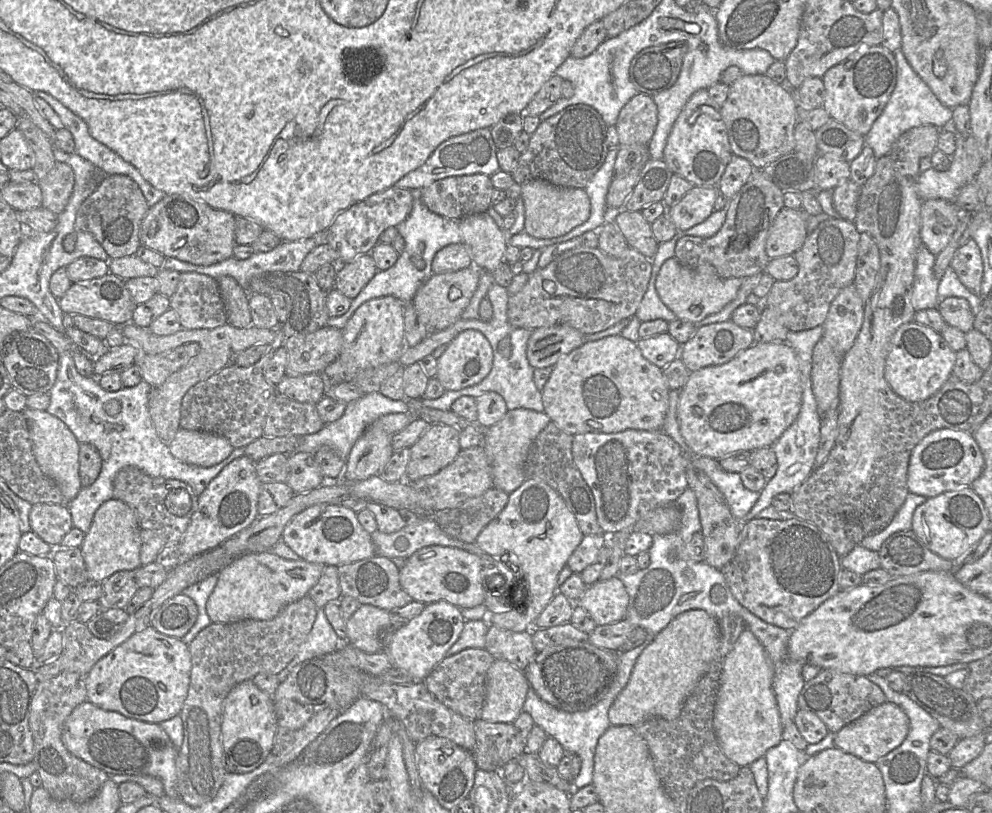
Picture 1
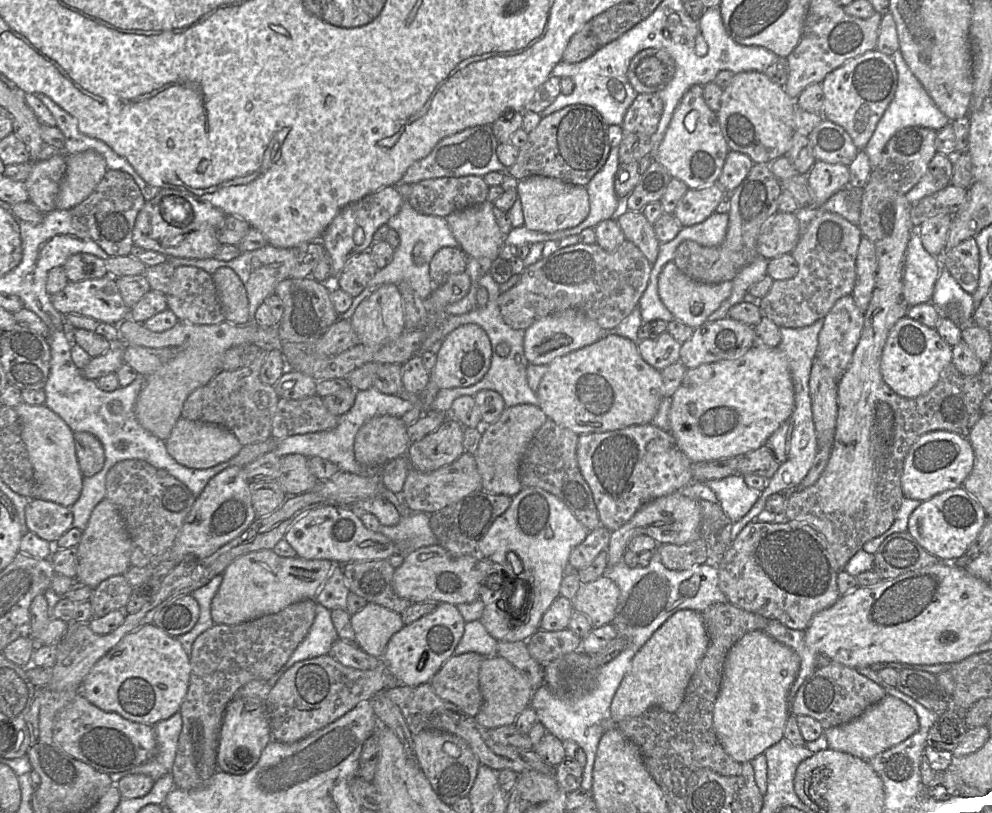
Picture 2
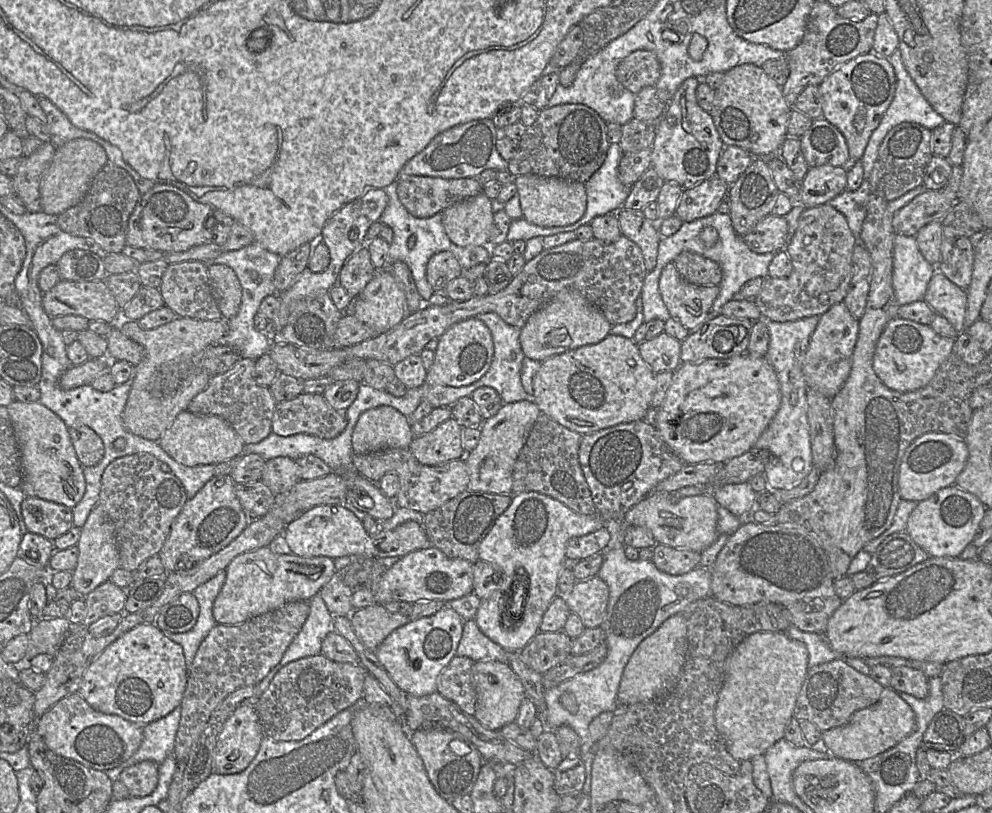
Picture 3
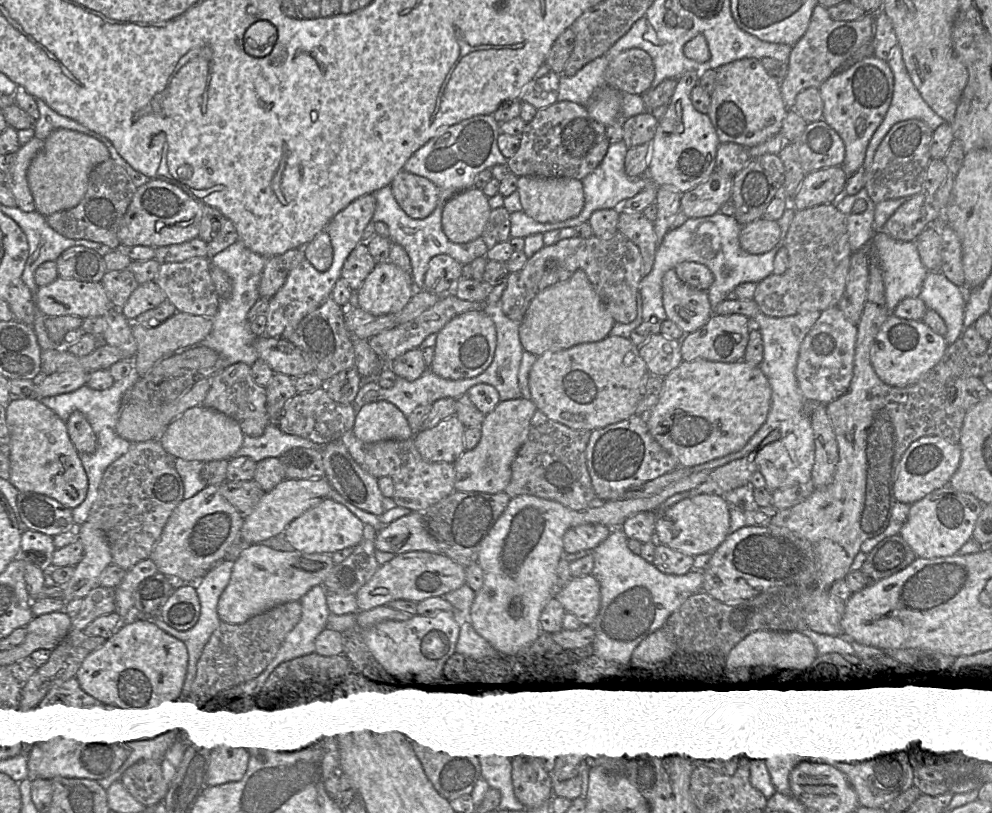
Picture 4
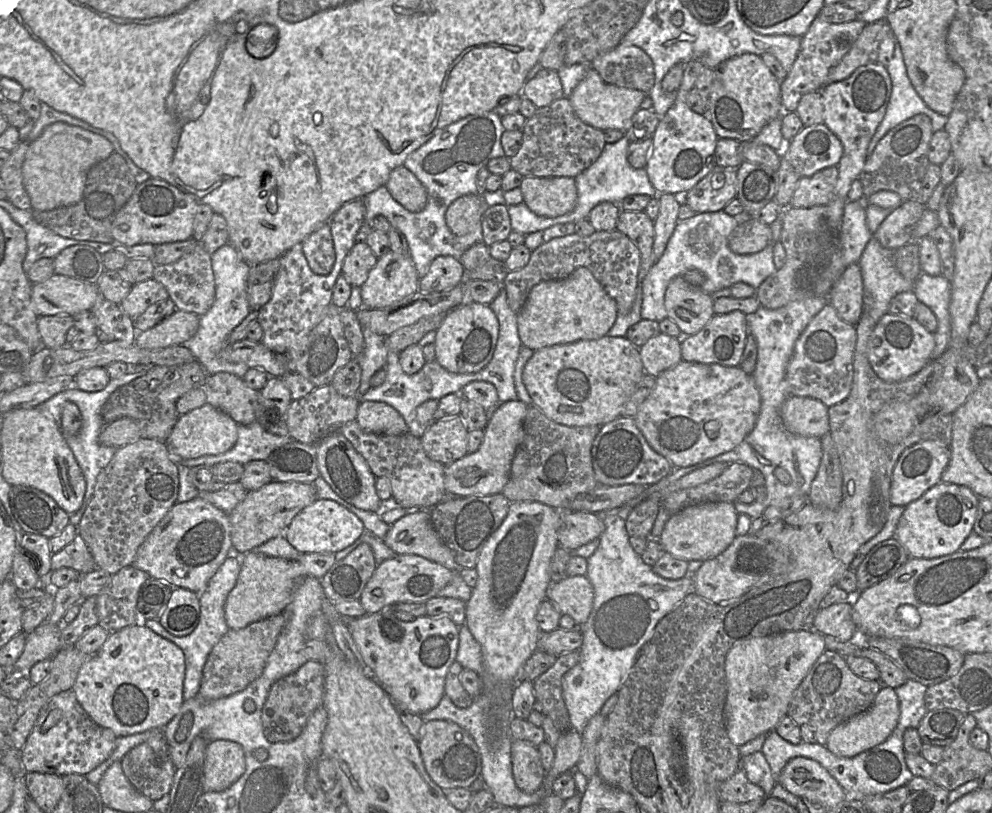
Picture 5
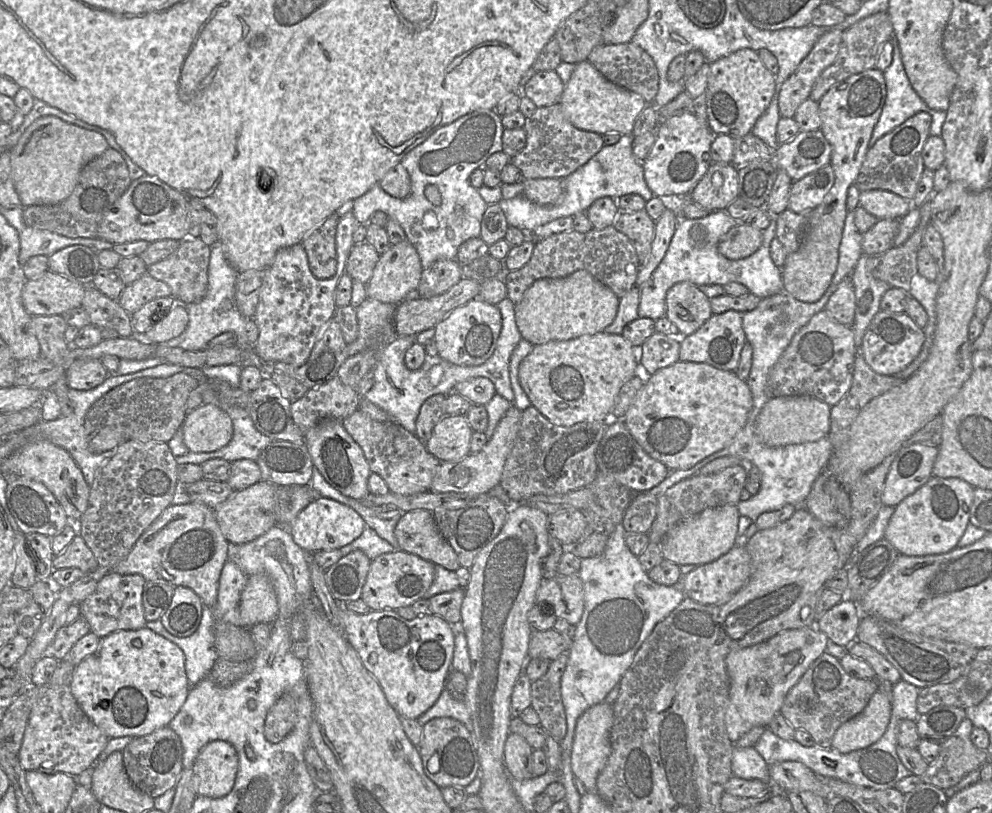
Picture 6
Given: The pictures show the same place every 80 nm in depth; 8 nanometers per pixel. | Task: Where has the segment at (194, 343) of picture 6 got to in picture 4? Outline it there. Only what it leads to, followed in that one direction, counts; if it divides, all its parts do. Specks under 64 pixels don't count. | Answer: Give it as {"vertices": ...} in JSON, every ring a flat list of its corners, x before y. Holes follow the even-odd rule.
{"vertices":[[236,241,210,258,211,264,221,268,229,275,232,280,233,290,230,298,218,299,218,312,211,318,213,321,212,331,198,345,215,350,225,357,230,364,243,361,251,367,259,358,256,349,258,336,251,330,251,322,248,319,248,314,255,303,261,298,259,285,266,260,267,258,254,253,241,241]]}

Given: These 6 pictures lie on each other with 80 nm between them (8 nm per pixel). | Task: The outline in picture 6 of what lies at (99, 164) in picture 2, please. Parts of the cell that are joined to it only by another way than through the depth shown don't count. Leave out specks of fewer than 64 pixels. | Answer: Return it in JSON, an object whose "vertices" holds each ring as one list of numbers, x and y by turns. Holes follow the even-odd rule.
{"vertices":[[55,116,35,120,11,149,11,177,21,206,55,205,73,192,81,169,109,146,98,132,67,123]]}

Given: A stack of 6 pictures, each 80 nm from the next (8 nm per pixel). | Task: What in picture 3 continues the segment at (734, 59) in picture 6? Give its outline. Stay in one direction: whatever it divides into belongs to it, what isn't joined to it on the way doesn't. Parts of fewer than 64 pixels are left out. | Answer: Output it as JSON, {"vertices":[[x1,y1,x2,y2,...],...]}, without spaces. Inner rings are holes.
{"vertices":[[741,64,725,72,722,84,715,90,713,107,710,112,714,125,724,146,734,145,746,150,753,157,779,156,779,149,788,137,787,123,792,110,780,87,760,66]]}

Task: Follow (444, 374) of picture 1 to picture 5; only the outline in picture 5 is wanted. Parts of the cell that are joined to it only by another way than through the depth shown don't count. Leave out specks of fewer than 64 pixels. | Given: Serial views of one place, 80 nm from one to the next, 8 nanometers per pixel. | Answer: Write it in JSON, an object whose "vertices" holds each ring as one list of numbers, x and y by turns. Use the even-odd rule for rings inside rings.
{"vertices":[[465,301,446,314,435,332,436,361,452,373,476,373,492,359,499,335,499,322,489,305]]}

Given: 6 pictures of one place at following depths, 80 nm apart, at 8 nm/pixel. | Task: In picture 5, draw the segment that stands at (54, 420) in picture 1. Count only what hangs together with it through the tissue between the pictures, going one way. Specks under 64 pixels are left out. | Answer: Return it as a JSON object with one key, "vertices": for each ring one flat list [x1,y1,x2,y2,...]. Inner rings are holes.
{"vertices":[[40,408,3,413,1,430,3,478,11,486,28,486,49,495,68,514,81,507,86,492,83,473,60,426]]}

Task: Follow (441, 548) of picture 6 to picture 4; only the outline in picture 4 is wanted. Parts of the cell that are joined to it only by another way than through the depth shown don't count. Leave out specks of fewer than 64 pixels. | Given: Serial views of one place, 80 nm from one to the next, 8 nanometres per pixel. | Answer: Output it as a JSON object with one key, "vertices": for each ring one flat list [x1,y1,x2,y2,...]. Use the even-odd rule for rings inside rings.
{"vertices":[[411,512,394,522,382,527,376,534,374,546,376,550,395,555,411,551,441,553,436,541,429,533,422,512]]}

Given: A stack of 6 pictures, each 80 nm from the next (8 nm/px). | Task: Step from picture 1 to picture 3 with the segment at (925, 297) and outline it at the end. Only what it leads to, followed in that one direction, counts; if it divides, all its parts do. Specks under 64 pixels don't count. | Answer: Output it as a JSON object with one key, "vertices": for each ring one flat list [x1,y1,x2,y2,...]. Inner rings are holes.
{"vertices":[[896,234,893,239,892,285,898,304,924,300,936,266,922,256,913,236]]}

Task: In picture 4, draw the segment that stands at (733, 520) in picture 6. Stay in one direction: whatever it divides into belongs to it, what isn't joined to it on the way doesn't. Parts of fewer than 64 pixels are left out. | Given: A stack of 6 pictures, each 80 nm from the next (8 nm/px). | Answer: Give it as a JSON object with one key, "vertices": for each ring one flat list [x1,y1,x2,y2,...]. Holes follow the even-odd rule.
{"vertices":[[697,495,681,500,663,512,655,520,655,537,658,544,696,557,716,550,730,534,730,505,722,496]]}

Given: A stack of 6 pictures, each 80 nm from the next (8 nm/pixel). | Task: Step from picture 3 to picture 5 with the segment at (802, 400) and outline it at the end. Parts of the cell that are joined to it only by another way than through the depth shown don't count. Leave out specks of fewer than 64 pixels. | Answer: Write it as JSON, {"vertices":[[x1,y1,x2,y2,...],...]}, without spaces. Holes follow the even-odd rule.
{"vertices":[[803,296,778,309,772,310,761,306,756,312,746,314,749,335,752,335,757,343,757,362,752,376,761,398,760,413,754,429,737,447,698,463,698,466,740,462,761,471,765,477,766,499,762,502,754,501,751,504,740,501,733,503,739,514,746,514,751,519,762,517,767,507,775,500,794,495,809,495,811,484,817,474,822,457,820,439,790,433,783,424,780,408,785,399,790,396,787,391,786,370,794,352,795,343,810,321,827,304,829,304,829,296],[777,468,784,469,789,474,789,484,784,484,776,478]]}

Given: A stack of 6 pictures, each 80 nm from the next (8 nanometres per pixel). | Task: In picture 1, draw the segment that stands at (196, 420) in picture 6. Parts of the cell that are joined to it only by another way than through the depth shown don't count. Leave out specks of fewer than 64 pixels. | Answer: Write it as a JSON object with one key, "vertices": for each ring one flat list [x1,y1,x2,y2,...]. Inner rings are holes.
{"vertices":[[180,428,169,444,169,450,184,463,211,467,228,458,234,447,223,436]]}

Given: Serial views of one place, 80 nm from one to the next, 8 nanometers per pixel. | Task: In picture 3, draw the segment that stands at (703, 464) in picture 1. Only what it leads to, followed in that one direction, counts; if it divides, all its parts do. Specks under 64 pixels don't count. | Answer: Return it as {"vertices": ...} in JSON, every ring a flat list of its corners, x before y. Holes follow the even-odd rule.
{"vertices":[[748,482,714,488,711,495,715,498,718,506,727,509,737,517,752,514,755,510,758,496]]}

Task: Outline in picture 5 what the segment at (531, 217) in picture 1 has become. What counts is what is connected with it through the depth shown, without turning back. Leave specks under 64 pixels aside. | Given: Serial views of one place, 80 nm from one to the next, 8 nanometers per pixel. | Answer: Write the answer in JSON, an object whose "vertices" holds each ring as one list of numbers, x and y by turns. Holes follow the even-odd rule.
{"vertices":[[524,177,520,188,523,202,541,217,562,216,577,205,577,188,572,177]]}

